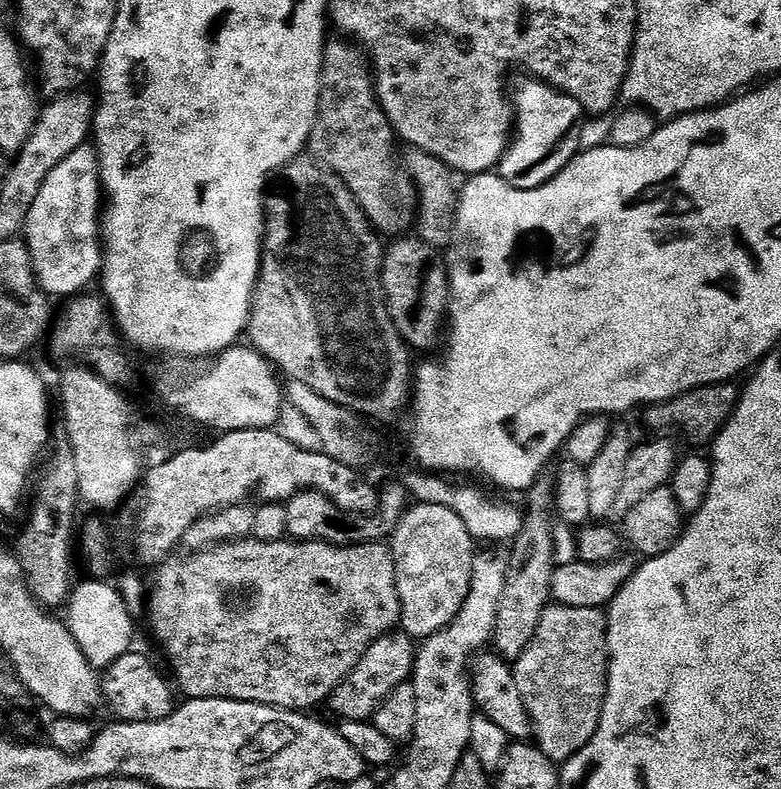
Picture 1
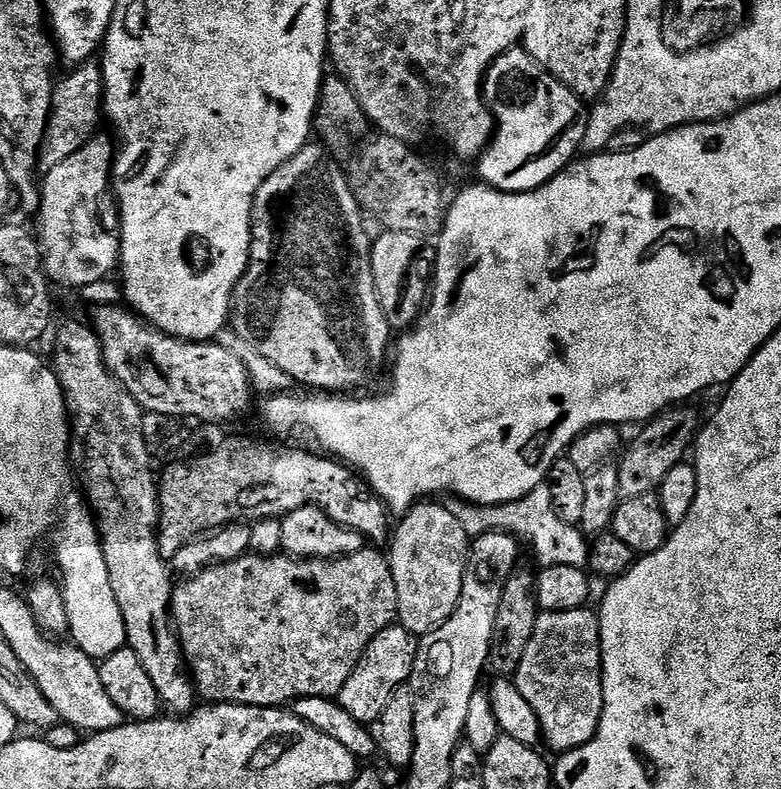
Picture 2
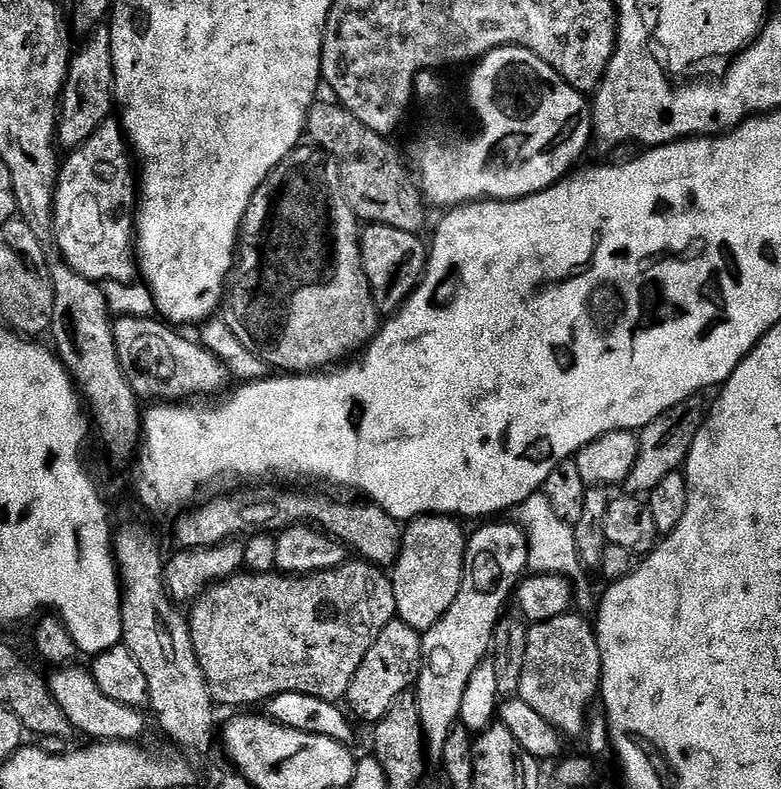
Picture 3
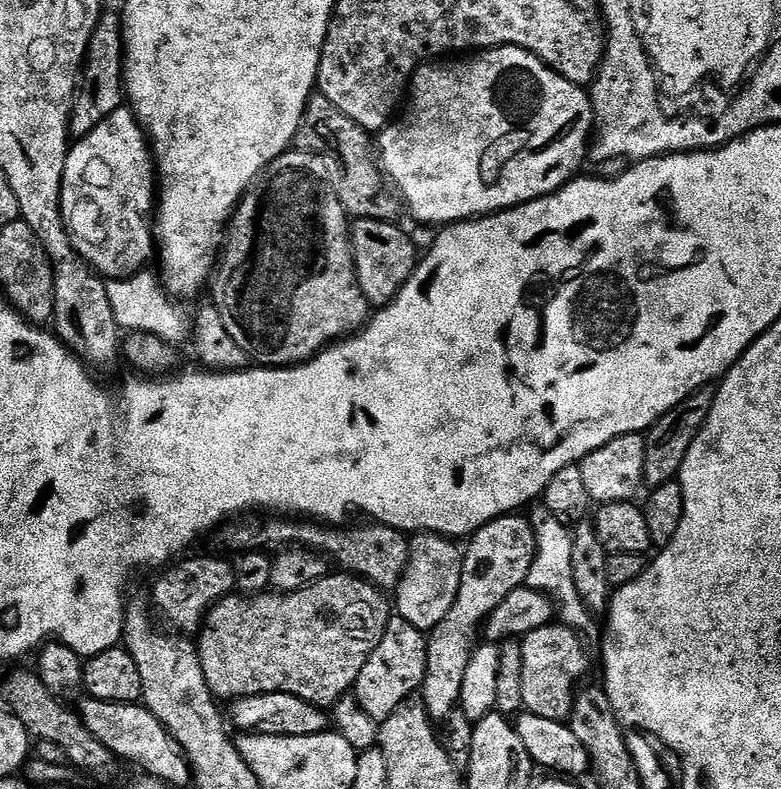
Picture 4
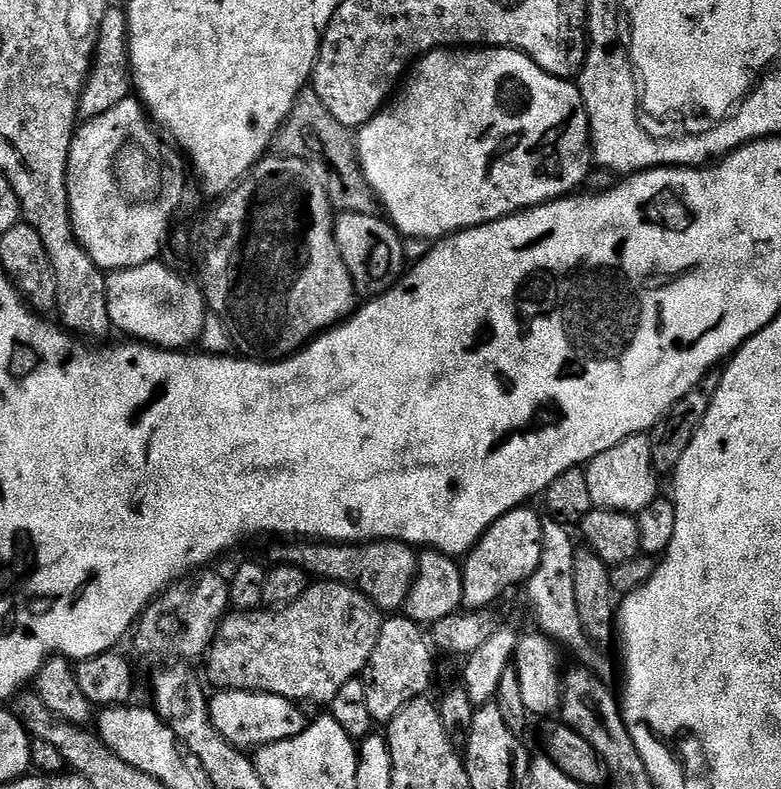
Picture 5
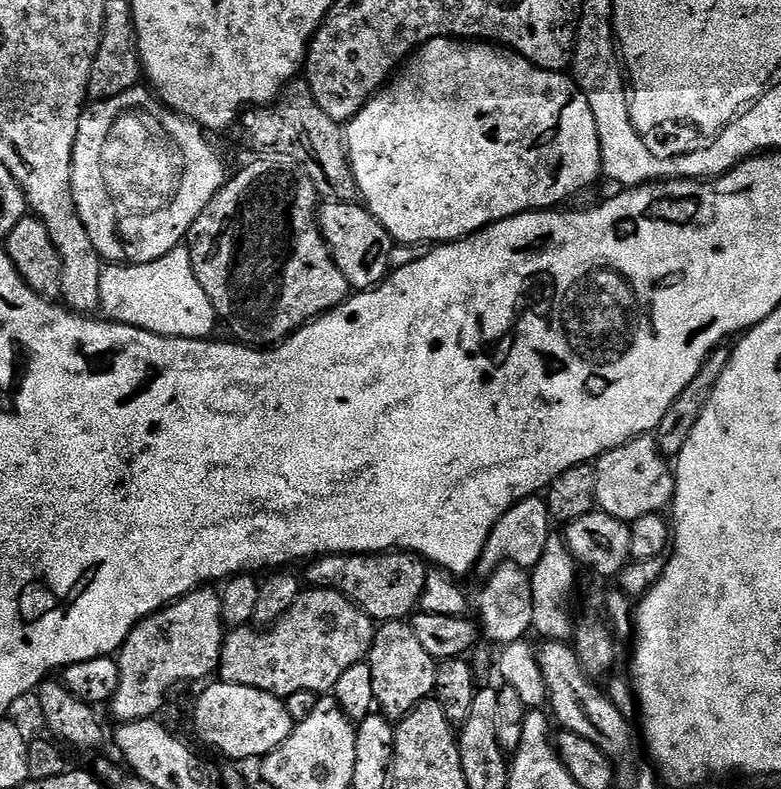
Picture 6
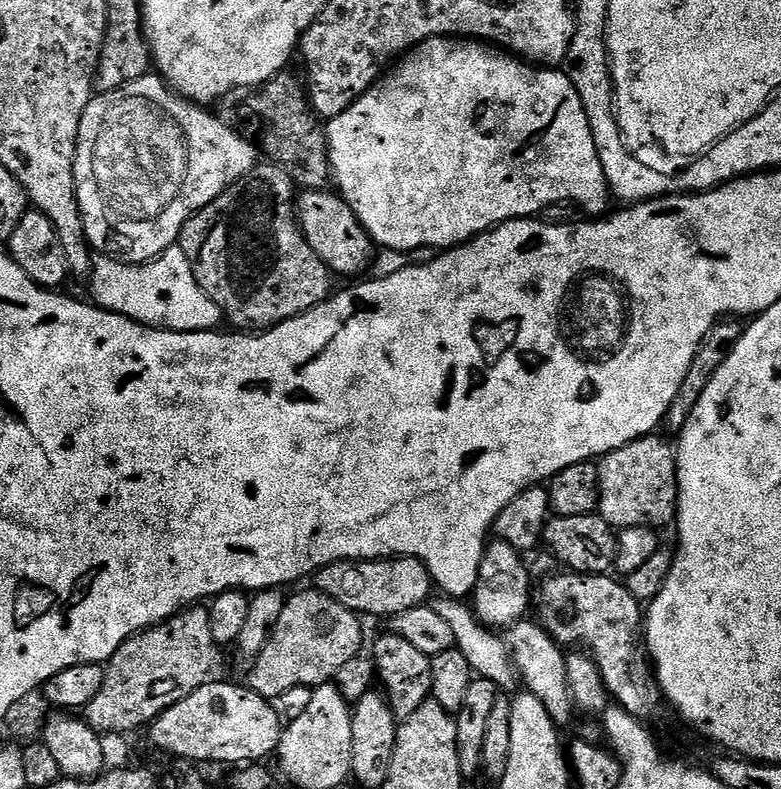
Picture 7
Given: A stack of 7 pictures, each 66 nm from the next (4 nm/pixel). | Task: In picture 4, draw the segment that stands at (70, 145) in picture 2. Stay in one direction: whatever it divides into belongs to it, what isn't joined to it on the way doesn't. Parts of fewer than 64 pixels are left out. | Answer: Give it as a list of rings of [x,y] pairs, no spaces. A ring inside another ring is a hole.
[[[101,11],[98,22],[92,31],[92,37],[88,43],[88,52],[84,55],[84,66],[80,69],[80,79],[76,86],[76,97],[72,103],[72,118],[70,121],[70,132],[73,137],[85,136],[98,126],[98,122],[104,122],[114,114],[114,110],[122,107],[126,100],[124,91],[124,26],[119,11]]]

